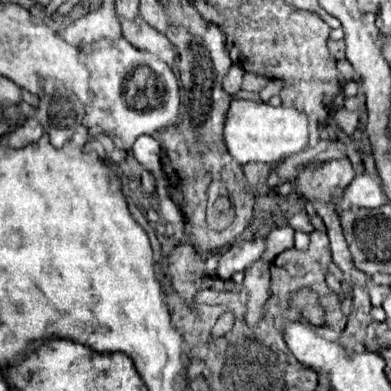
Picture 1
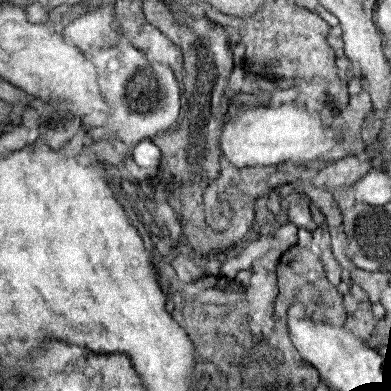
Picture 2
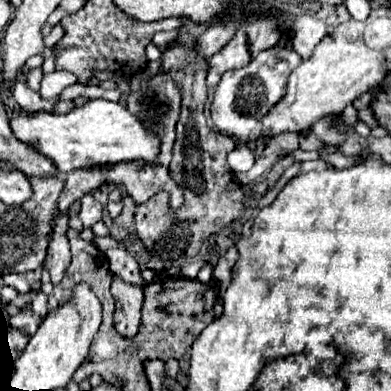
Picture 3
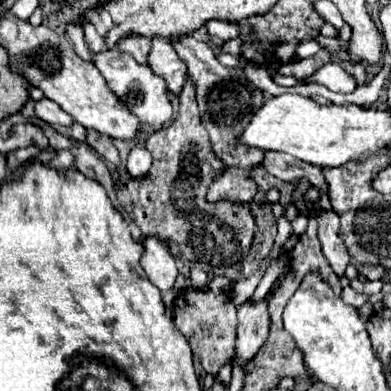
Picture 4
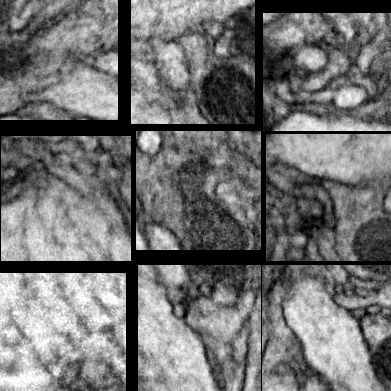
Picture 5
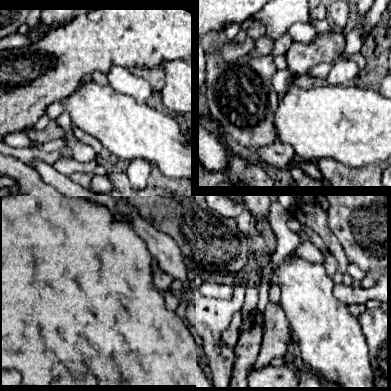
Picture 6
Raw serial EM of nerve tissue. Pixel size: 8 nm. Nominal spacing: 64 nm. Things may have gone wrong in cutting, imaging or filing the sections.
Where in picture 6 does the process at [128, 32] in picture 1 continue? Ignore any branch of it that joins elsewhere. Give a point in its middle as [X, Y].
[180, 94]

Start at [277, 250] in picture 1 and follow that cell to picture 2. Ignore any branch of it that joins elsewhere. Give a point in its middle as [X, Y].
[289, 233]

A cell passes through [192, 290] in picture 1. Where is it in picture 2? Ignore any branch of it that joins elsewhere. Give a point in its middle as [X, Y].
[188, 272]

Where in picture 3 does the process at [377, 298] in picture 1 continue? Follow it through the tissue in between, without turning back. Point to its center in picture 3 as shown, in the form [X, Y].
[21, 282]

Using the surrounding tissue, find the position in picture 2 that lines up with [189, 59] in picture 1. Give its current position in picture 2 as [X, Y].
[192, 60]

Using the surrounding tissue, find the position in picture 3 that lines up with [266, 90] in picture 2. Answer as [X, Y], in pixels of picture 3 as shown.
[125, 91]

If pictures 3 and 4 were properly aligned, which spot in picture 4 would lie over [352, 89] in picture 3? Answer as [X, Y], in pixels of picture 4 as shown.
[36, 82]

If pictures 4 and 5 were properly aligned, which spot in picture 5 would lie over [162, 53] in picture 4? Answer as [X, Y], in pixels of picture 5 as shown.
[159, 42]

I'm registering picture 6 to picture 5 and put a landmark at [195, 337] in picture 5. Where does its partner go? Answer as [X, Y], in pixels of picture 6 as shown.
[186, 330]

